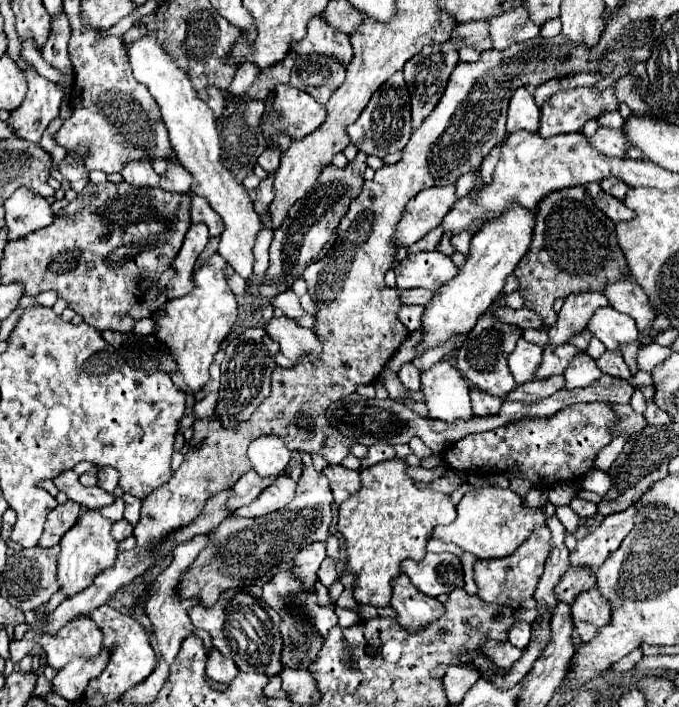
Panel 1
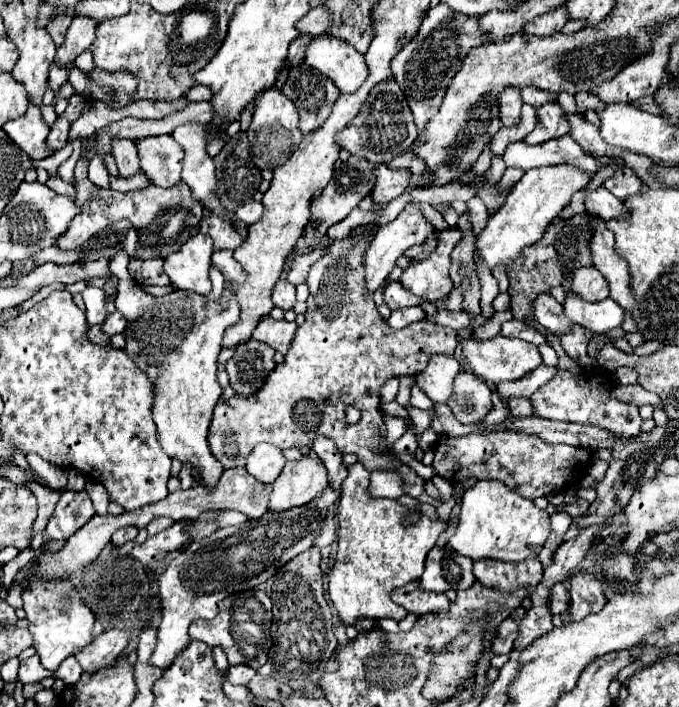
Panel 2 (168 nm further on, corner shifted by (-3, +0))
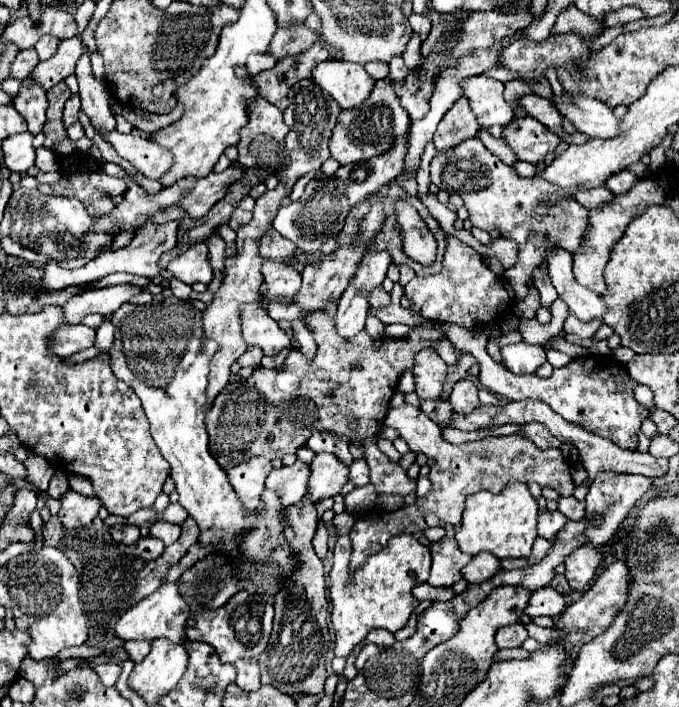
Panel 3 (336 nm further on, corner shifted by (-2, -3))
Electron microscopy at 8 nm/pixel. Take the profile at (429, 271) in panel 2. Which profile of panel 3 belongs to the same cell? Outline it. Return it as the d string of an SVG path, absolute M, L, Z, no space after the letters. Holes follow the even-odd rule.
M444 234L444 238L446 238L446 252L444 252L440 274L424 276L424 278L416 276L404 286L406 290L404 294L412 302L410 310L434 322L454 322L466 328L472 328L476 324L482 326L486 322L506 318L512 308L512 300L506 288L502 286L502 278L496 276L482 262L482 256L474 248L464 244L458 236Z

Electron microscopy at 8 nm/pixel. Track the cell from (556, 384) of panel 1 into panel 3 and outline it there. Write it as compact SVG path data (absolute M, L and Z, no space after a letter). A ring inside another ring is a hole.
M426 322L424 326L434 326L442 330L458 350L468 350L470 354L474 354L480 365L478 378L490 392L500 394L502 398L508 398L508 400L526 400L526 398L542 400L554 412L558 412L564 420L578 424L592 434L608 438L622 448L630 450L630 444L634 446L638 444L636 434L640 430L642 420L648 416L648 410L646 406L634 400L632 390L638 382L630 378L624 364L620 364L616 358L590 354L586 358L574 358L570 364L562 368L554 368L552 376L548 378L540 378L536 374L516 376L486 352L486 336L480 330L466 330L460 326L440 328L438 324L430 324L430 322Z

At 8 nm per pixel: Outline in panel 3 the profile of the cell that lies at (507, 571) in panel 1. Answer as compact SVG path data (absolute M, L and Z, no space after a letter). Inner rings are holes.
M480 552L470 560L470 564L466 564L466 568L462 568L462 576L472 584L480 584L496 576L500 570L502 566L496 556L490 556L490 552Z

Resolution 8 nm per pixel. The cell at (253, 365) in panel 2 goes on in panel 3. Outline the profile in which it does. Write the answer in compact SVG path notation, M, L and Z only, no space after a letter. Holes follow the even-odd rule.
M250 346L240 358L238 358L238 364L242 368L248 368L248 366L260 366L260 360L262 360L262 350L256 348L256 346Z

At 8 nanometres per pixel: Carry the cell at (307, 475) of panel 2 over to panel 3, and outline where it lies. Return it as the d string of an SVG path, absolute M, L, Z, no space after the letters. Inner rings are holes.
M316 454L310 462L308 478L308 498L316 504L324 498L334 498L340 494L342 486L348 482L348 468L332 454Z

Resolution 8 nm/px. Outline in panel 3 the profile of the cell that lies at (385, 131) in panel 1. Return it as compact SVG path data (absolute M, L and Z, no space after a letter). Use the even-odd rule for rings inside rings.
M386 78L378 80L370 96L360 106L352 110L344 110L342 116L338 118L338 124L334 126L330 138L332 158L336 158L340 164L352 164L352 162L380 156L396 144L396 138L402 138L406 134L408 126L410 126L410 116L400 106L392 86L388 84Z

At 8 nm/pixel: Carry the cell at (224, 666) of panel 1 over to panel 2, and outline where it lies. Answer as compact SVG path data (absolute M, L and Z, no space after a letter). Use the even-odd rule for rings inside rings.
M231 665L227 679L233 685L247 685L253 675L255 675L255 669L251 669L249 665Z

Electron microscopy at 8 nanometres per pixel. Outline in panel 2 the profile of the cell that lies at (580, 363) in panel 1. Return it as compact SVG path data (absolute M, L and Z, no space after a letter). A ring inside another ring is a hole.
M575 325L575 329L571 329L571 333L561 335L561 345L569 357L577 359L581 355L587 355L587 343L591 341L591 335L593 333L589 329Z

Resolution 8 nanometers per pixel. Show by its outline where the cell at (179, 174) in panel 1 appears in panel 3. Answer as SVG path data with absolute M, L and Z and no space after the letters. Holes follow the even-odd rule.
M138 130L130 134L112 132L106 136L106 142L112 144L114 150L148 180L160 180L172 168L172 152L152 140L146 140Z

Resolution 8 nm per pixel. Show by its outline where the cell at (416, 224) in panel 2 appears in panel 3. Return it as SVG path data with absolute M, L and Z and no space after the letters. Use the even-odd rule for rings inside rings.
M374 250L362 258L360 268L356 270L346 292L338 300L336 328L342 338L348 340L364 328L370 310L368 294L384 282L390 264L392 256L388 250Z

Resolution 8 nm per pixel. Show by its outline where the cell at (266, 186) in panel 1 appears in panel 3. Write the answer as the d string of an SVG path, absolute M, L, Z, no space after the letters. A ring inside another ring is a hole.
M236 208L234 214L232 214L232 218L230 218L230 222L228 222L228 226L234 228L234 230L238 230L242 224L248 224L250 220L252 220L252 212L242 210L242 208Z

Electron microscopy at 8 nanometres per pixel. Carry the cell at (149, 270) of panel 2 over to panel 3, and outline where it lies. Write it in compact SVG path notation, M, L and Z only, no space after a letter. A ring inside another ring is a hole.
M150 222L150 224L146 224L146 228L140 228L136 232L136 236L132 238L132 242L128 246L124 246L116 252L104 252L80 268L68 270L68 268L62 268L58 262L50 262L44 266L42 288L44 290L60 290L60 288L68 288L68 286L84 286L84 284L90 284L94 280L100 280L112 272L130 272L130 274L144 276L144 278L162 276L164 280L172 280L174 276L168 270L162 270L158 266L158 260L164 252L168 252L176 246L176 230L178 230L178 222L166 222L166 224Z

